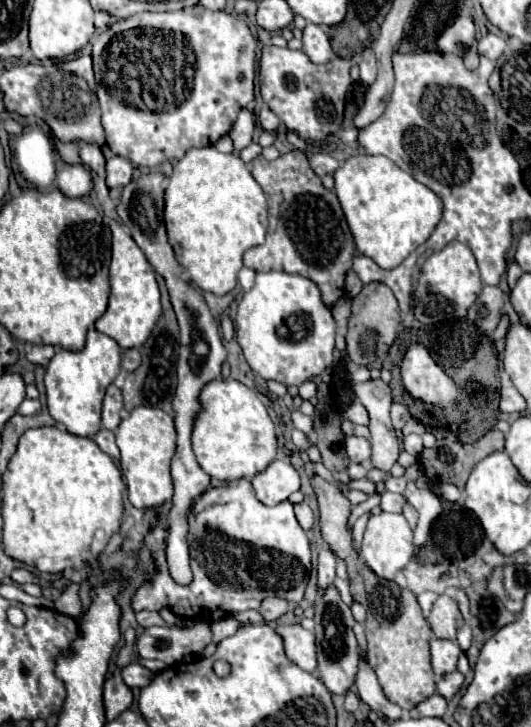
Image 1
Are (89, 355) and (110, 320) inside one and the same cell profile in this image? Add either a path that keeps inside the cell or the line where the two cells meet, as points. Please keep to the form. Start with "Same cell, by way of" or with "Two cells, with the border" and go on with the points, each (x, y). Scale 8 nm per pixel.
Two cells, with the border (94, 326), (97, 331), (115, 339), (122, 350)

